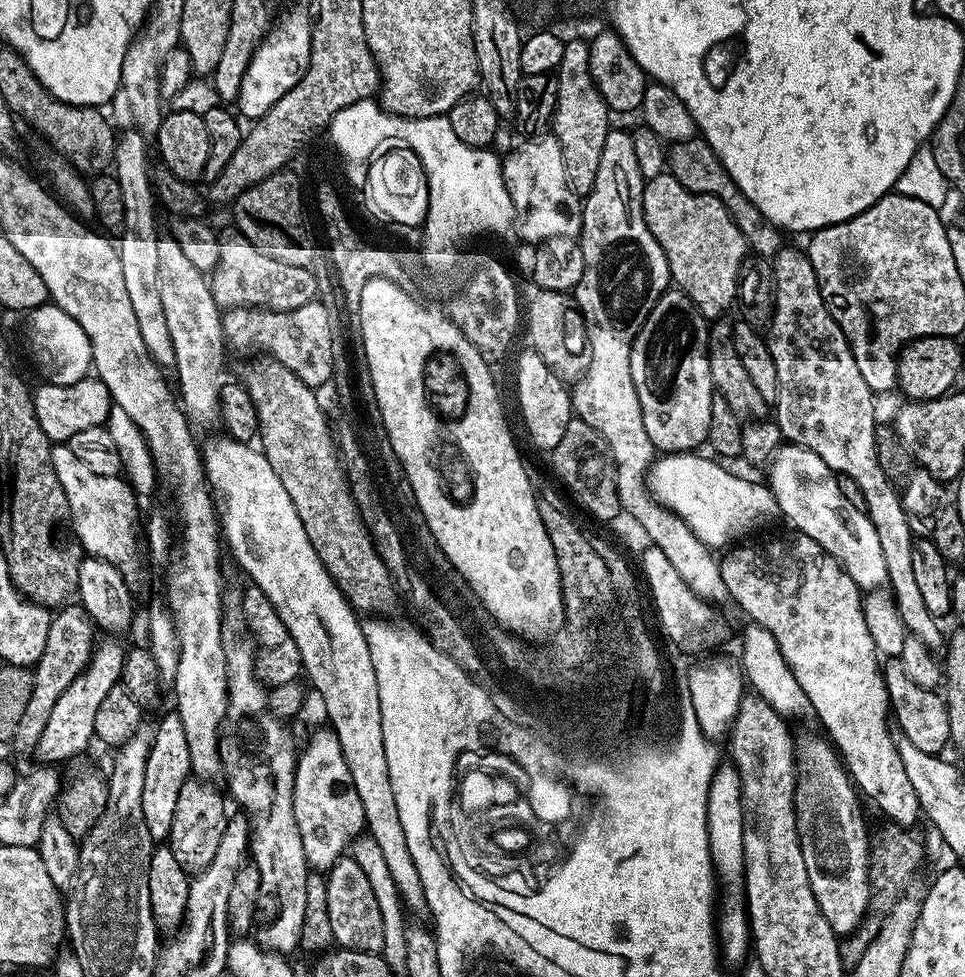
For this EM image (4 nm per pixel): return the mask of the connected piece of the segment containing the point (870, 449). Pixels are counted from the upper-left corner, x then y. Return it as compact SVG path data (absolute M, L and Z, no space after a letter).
M791 246L781 248L774 257L774 275L776 278L776 309L772 312L770 329L770 347L774 366L778 374L779 392L774 401L774 419L780 427L781 437L787 443L801 444L808 448L833 472L854 478L862 490L864 499L863 511L868 513L874 531L878 533L878 543L882 546L882 558L886 558L886 574L892 596L896 600L896 609L902 618L905 629L911 635L925 642L943 641L946 632L940 629L941 621L930 610L926 610L926 601L922 599L922 590L914 579L914 554L912 545L914 533L912 523L904 509L904 501L897 485L882 474L882 466L878 466L878 454L874 450L874 434L878 417L872 405L874 393L866 386L866 378L858 370L858 362L854 362L854 354L848 345L848 339L842 334L838 322L832 316L832 309L822 298L822 290L818 278L814 274L814 266L810 262L807 251Z

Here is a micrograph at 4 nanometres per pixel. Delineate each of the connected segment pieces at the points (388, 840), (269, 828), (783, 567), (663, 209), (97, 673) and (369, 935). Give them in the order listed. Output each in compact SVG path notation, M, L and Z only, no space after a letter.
M227 434L219 435L202 444L202 467L206 483L218 501L218 525L223 543L227 551L228 548L232 551L241 570L252 579L249 581L260 588L266 598L270 598L278 618L286 622L286 630L290 630L290 638L294 638L294 646L298 646L303 675L308 675L309 682L316 687L324 703L324 712L328 715L327 723L338 734L346 766L350 766L350 778L354 778L354 790L358 790L358 798L362 798L366 832L378 842L407 911L423 913L426 905L422 878L418 878L418 866L410 856L410 846L406 846L406 833L402 831L402 822L398 819L398 805L394 802L394 790L390 787L390 774L386 770L378 678L374 662L370 662L370 646L366 646L363 623L359 619L356 621L357 613L326 566L322 566L322 558L318 558L318 550L314 550L306 534L306 526L302 526L302 518L298 518L298 510L294 510L294 502L290 502L290 494L286 494L286 486L282 486L278 474L274 474L274 466L270 466L259 447L238 442Z
M241 636L224 637L228 705L220 723L220 770L223 779L228 779L227 795L232 795L250 817L250 860L258 866L261 885L275 897L280 893L284 864L288 868L292 864L309 868L292 805L298 748L292 745L292 736L284 729L285 721L268 709L268 693L256 676L254 645L251 639Z
M792 534L789 540L735 548L728 550L733 552L725 551L720 560L722 582L726 582L728 595L733 601L736 599L737 606L749 616L747 619L751 623L760 624L774 634L782 658L786 658L794 678L798 678L798 686L802 686L806 698L810 698L810 709L820 719L825 728L823 731L843 760L853 785L863 795L865 792L880 807L881 814L892 819L893 825L910 826L908 824L914 820L921 819L918 794L914 794L914 786L910 786L910 778L906 778L902 758L892 740L888 691L874 638L870 638L870 630L866 630L861 588L847 570L840 567L840 561L825 552L814 538L803 534Z
M665 174L645 183L642 207L650 234L654 234L668 259L671 283L696 303L704 317L723 317L737 299L740 268L750 252L726 206L710 194L686 190L682 182Z
M104 638L95 645L92 658L87 668L77 676L74 683L69 686L54 702L54 710L44 722L44 729L36 742L35 755L40 755L41 761L56 762L52 760L66 760L70 756L82 751L88 743L94 740L94 714L102 704L102 698L110 694L112 688L117 687L121 679L123 662L126 653L125 645L120 645L116 638Z
M345 854L328 869L326 879L326 911L330 914L330 930L333 941L339 947L359 952L379 953L383 946L382 915L378 901L370 890L365 871L351 855Z

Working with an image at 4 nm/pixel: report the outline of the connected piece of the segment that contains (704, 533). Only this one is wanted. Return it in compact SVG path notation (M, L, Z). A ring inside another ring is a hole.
M673 452L671 454L661 455L659 459L657 459L655 463L653 463L652 467L648 469L648 475L646 479L648 482L648 491L651 492L652 495L655 496L656 499L659 500L665 508L670 509L670 511L672 511L672 513L674 513L676 516L681 516L681 518L683 518L683 520L686 522L686 526L690 526L690 530L694 530L696 537L704 544L707 544L709 548L713 550L723 549L725 546L731 545L733 542L736 542L731 542L731 540L736 540L739 538L739 536L744 536L747 534L747 532L754 531L755 528L764 528L767 526L767 524L772 524L775 522L775 520L778 520L778 517L780 516L780 507L778 506L778 502L774 498L771 487L769 487L767 483L761 482L761 484L755 484L755 482L752 480L743 480L742 477L735 476L735 474L732 472L727 472L727 470L724 469L722 465L715 464L715 462L720 463L715 459L712 459L713 461L707 460L707 458L704 456L696 455L700 454L693 454L692 452Z

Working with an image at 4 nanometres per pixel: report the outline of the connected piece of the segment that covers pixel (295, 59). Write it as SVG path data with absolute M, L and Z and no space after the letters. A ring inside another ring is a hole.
M292 8L280 21L271 25L266 37L255 48L248 68L242 74L240 92L234 101L240 107L241 117L249 116L255 122L264 116L306 74L306 66L310 62L310 46L312 45L312 25L314 16L304 8Z

